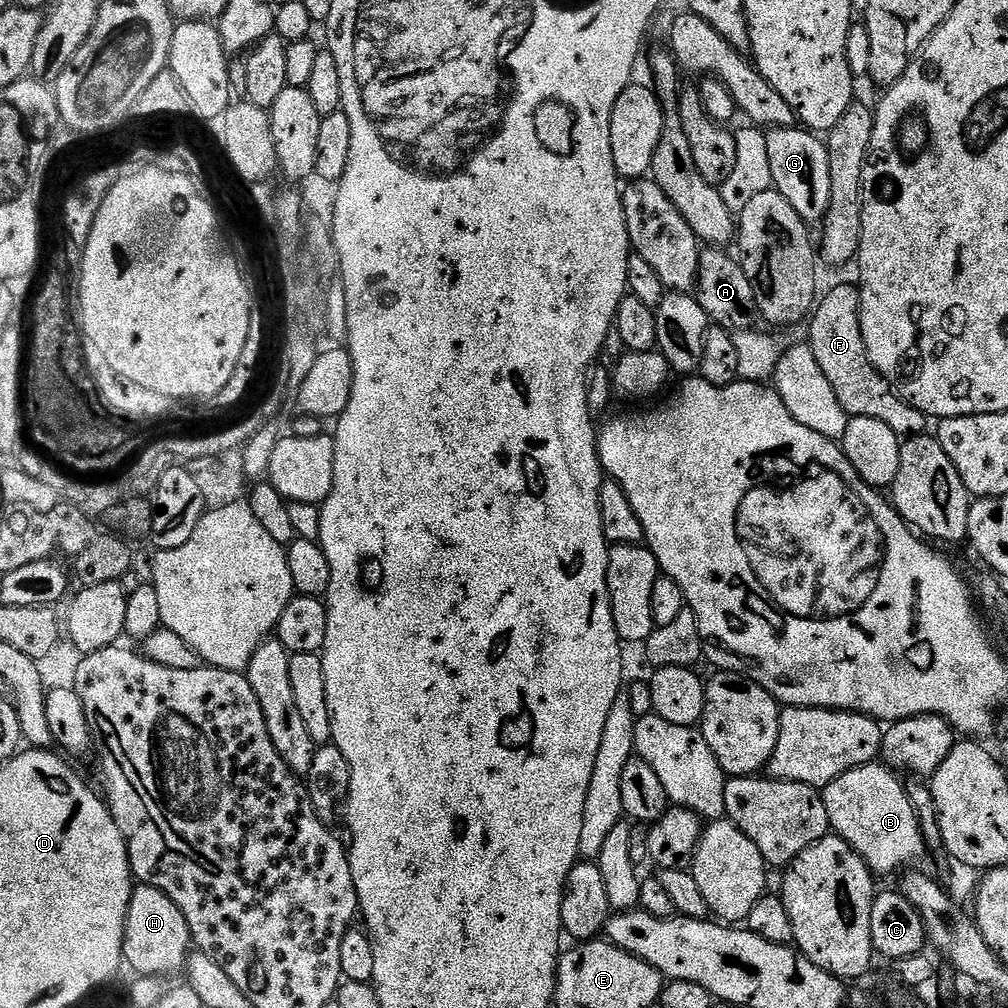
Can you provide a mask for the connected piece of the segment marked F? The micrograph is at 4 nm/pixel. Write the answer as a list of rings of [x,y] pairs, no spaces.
[[[855,283],[840,284],[828,293],[819,297],[814,311],[811,313],[810,334],[808,344],[818,365],[826,374],[834,395],[838,398],[842,409],[849,417],[878,418],[878,422],[886,422],[890,430],[894,430],[902,438],[923,436],[929,417],[910,406],[891,386],[884,381],[884,375],[872,365],[866,354],[866,346],[860,329],[860,289]]]

